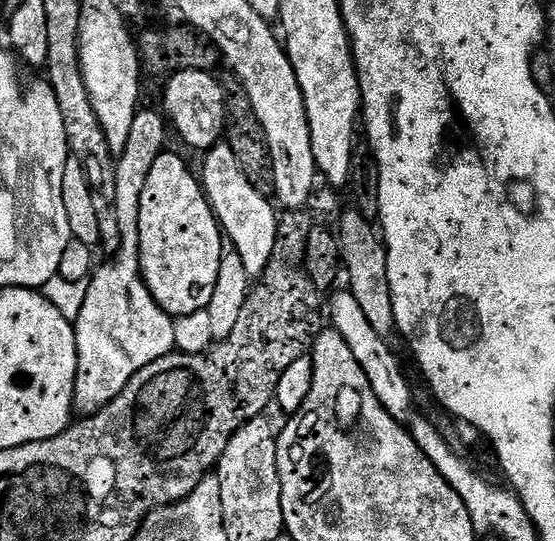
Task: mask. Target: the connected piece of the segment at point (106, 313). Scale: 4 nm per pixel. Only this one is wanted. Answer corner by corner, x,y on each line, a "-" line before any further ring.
141,109
134,120
126,152
118,159
116,220
120,224
120,251
87,279
81,311
74,321
78,368
72,401
84,416
106,408
146,364
177,349
175,321
157,304
140,272
140,237
134,228
140,211
140,190
154,160
165,149
164,122
166,126
163,113

